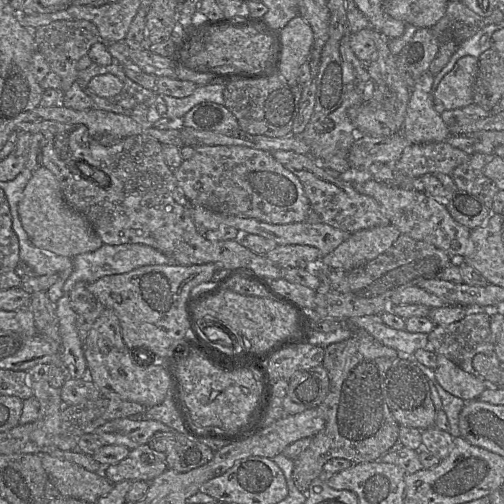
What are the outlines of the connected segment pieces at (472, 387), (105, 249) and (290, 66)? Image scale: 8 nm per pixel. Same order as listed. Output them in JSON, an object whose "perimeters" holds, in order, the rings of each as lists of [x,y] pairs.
{"perimeters":[[[[436,354],[437,367],[434,370],[437,382],[449,393],[463,400],[478,399],[486,389],[473,375],[465,372],[442,354]]],[[[145,244],[103,245],[93,251],[72,258],[73,270],[63,286],[68,294],[77,282],[93,283],[98,279],[130,272],[146,265],[167,265],[170,259]]],[[[300,15],[280,30],[282,56],[279,75],[289,85],[298,85],[298,72],[311,53],[314,36],[309,23]]]]}

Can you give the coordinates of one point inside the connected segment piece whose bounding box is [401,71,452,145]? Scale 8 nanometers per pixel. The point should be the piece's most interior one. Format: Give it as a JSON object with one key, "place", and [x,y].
{"place":[422,124]}

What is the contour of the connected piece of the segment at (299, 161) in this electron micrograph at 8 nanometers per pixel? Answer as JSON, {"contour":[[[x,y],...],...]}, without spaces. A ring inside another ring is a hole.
{"contour":[[[292,151],[270,153],[299,179],[310,201],[311,210],[319,216],[322,223],[348,234],[378,226],[392,225],[380,204],[374,198],[358,193],[352,184],[341,180],[340,173],[326,169],[309,155]]]}

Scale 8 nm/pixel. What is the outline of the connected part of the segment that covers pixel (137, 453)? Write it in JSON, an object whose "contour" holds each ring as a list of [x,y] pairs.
{"contour":[[[142,444],[116,464],[103,467],[103,475],[113,484],[124,481],[151,482],[168,469],[163,456],[148,444]]]}

